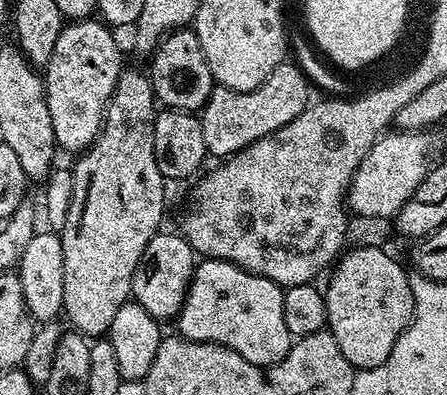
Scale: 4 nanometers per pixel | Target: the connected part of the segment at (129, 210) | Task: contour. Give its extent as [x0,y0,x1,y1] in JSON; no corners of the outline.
[59,70,167,337]

